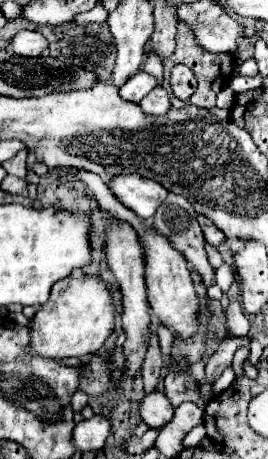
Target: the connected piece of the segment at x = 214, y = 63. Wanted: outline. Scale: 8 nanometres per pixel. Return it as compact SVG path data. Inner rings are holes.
M178 20L176 30L178 30L178 32L176 32L176 52L174 52L174 56L170 56L168 60L164 60L164 84L162 84L162 86L164 86L164 90L168 92L170 102L172 102L174 108L182 108L184 104L194 104L194 106L200 106L200 108L212 108L214 102L216 102L216 94L218 94L224 86L228 86L228 82L230 82L232 74L234 74L234 56L232 56L232 54L212 54L212 52L204 50L204 48L198 44L192 26L188 26L188 24L182 22L182 20ZM176 64L186 64L186 66L190 66L192 72L194 72L194 76L198 78L198 88L196 88L196 92L194 92L188 100L178 100L178 98L172 94L172 90L170 90L170 72L172 72L172 68L174 68Z

